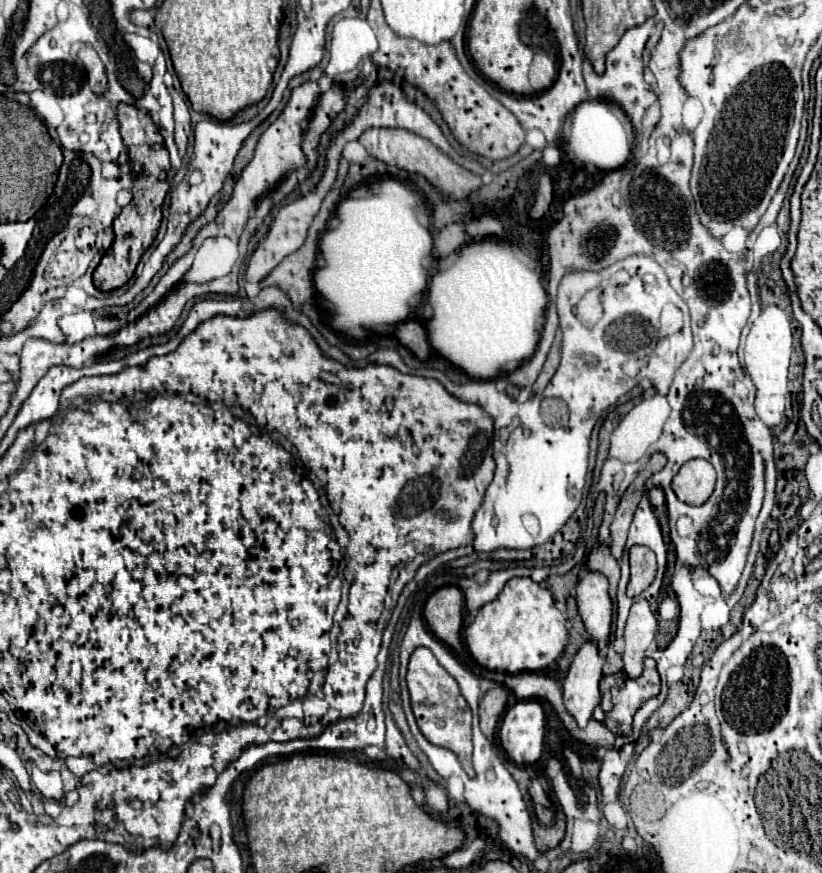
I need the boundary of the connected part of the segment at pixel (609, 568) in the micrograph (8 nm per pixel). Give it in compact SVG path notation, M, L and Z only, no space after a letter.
M601 545L597 549L593 549L587 557L587 567L591 571L599 571L609 579L609 595L615 597L617 591L617 583L619 583L619 563L615 561L615 557L611 555L607 545Z

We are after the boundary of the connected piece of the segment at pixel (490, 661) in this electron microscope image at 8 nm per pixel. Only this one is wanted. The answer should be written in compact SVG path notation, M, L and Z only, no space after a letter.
M529 577L511 579L499 597L483 605L465 631L468 650L487 669L523 673L542 671L553 665L567 645L567 617L555 607L549 589L539 587Z

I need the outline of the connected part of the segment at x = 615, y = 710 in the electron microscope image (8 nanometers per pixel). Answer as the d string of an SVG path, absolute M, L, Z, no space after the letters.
M645 659L645 671L639 679L627 679L623 673L607 675L599 681L601 691L609 691L613 707L609 713L597 709L593 717L605 723L615 735L631 735L635 711L653 695L659 693L659 673L653 659Z

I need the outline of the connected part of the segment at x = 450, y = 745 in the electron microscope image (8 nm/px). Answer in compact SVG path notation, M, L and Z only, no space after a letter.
M417 647L411 653L407 669L407 687L411 695L413 715L425 739L429 743L453 751L463 765L465 763L471 765L473 743L471 743L471 713L467 701L463 699L463 695L459 695L459 685L455 683L455 679L451 679L451 675L447 675L447 671L439 667L439 661L427 647Z

